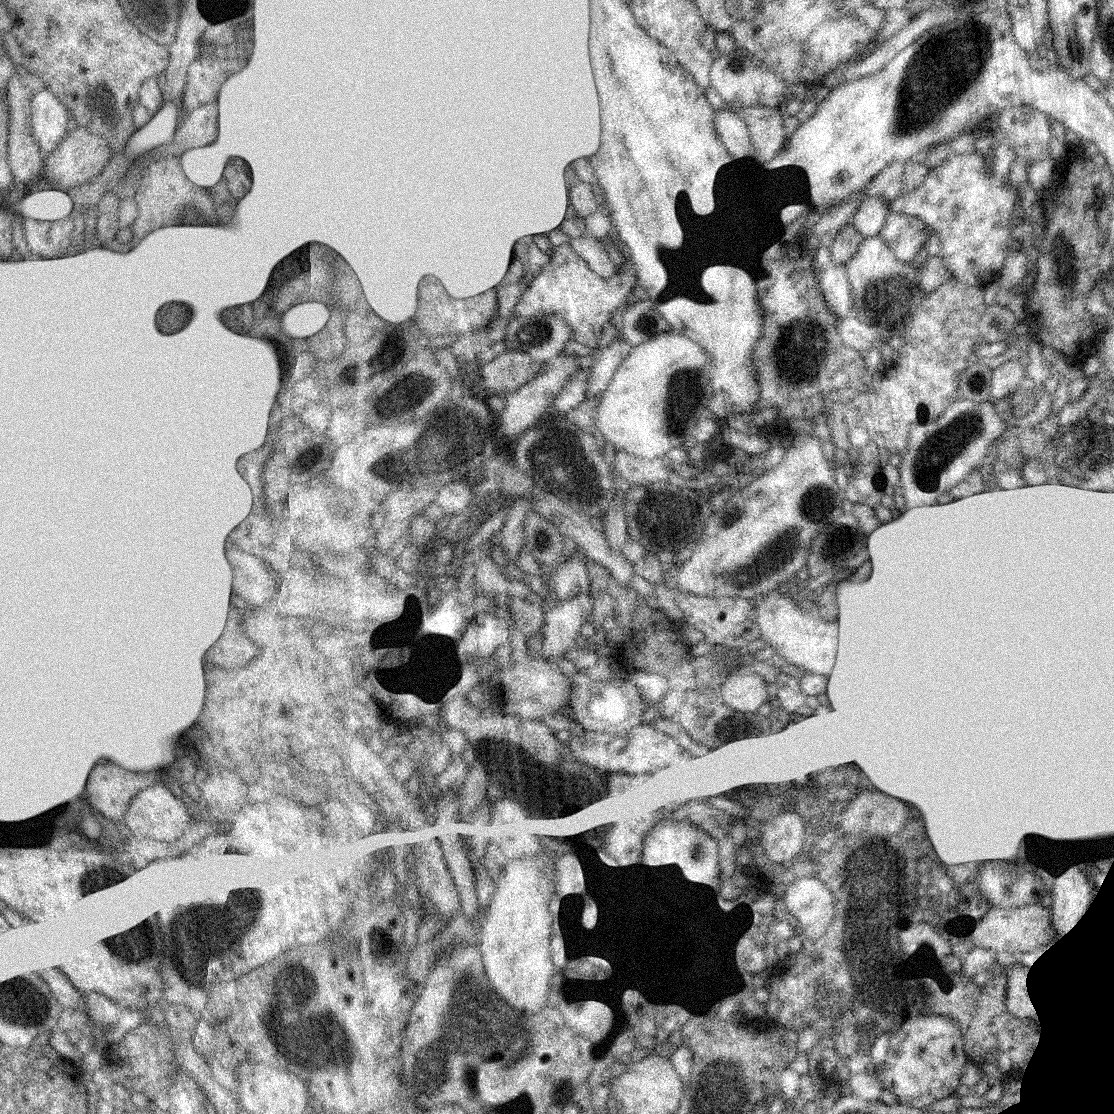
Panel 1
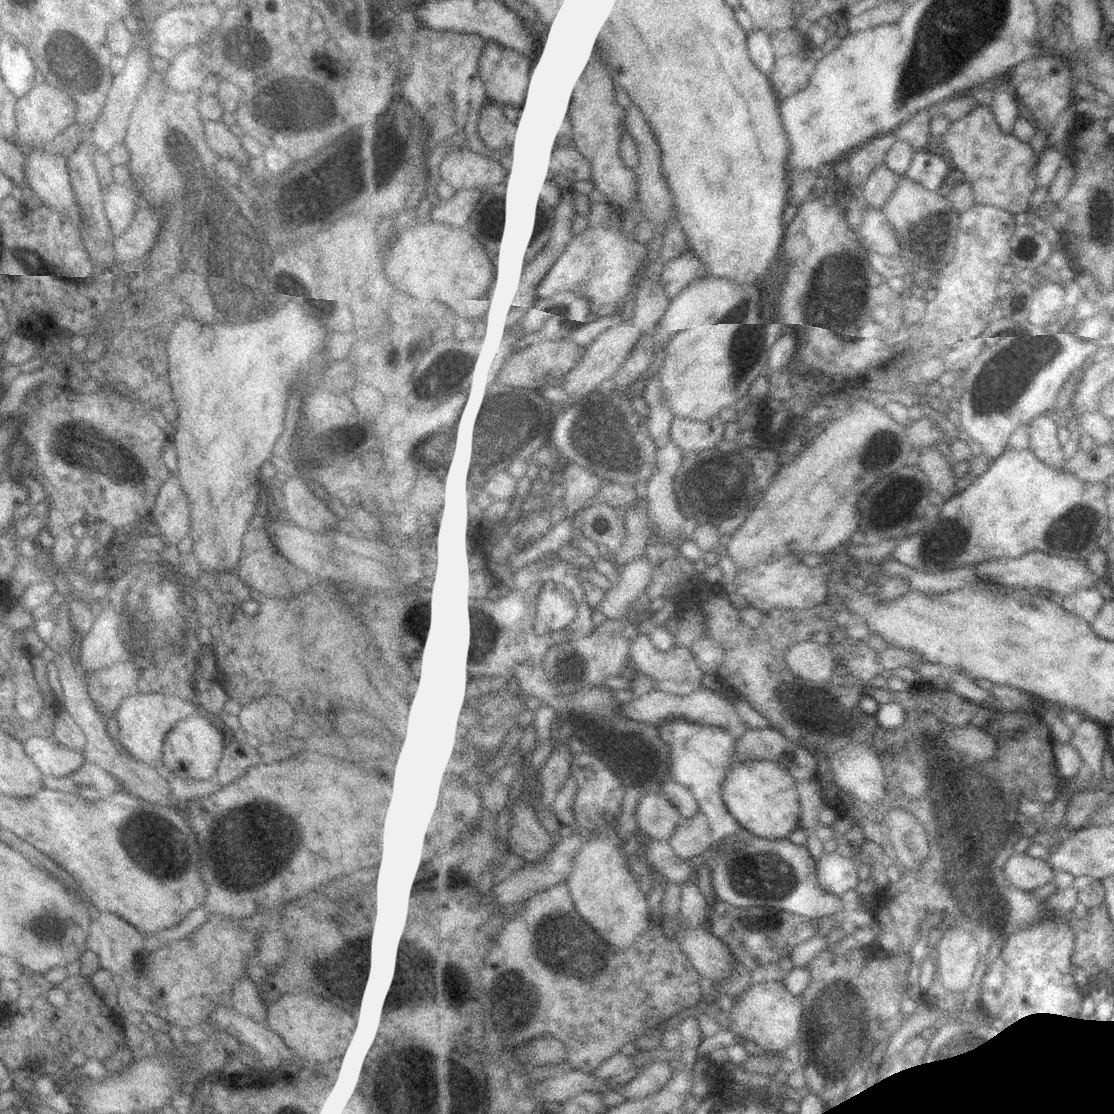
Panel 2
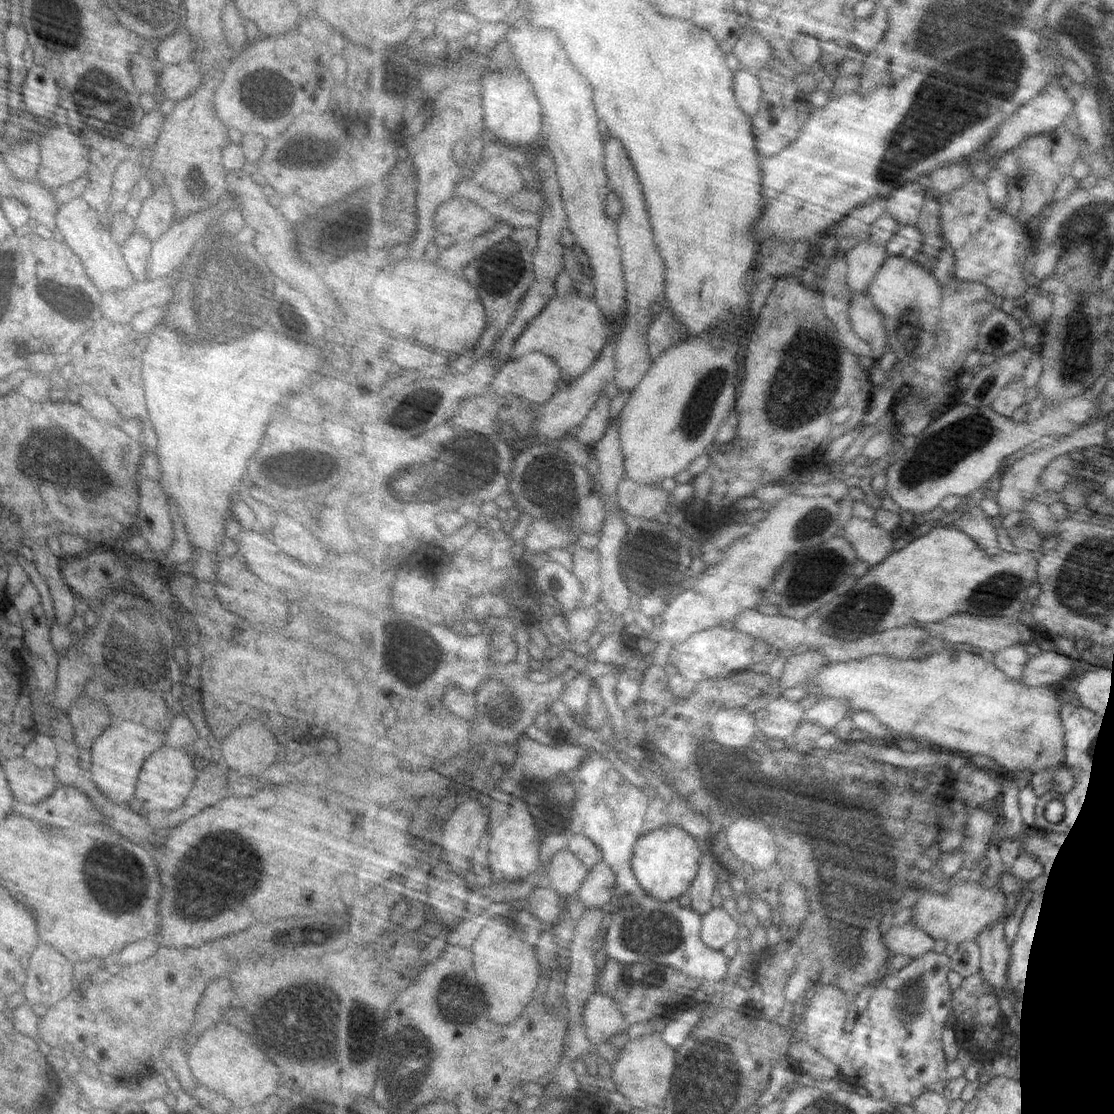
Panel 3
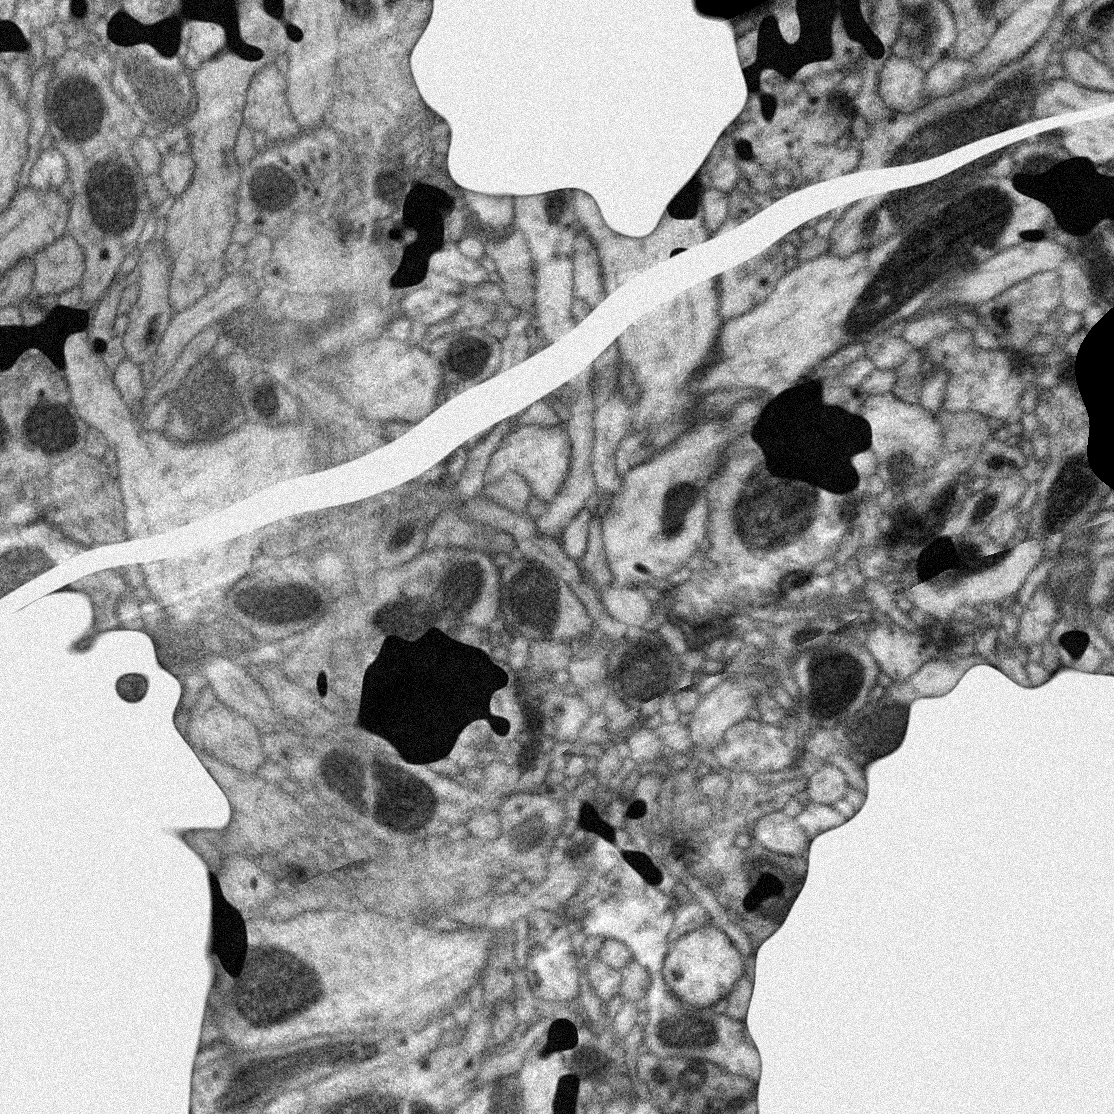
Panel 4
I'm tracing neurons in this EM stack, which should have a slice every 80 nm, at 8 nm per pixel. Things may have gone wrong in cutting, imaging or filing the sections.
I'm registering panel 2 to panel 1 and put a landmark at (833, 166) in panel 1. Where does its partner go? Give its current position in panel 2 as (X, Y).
(864, 103)

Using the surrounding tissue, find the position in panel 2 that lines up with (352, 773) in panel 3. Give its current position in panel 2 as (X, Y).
(378, 737)

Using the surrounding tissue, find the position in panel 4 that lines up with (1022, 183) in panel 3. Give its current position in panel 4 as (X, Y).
(1011, 321)

